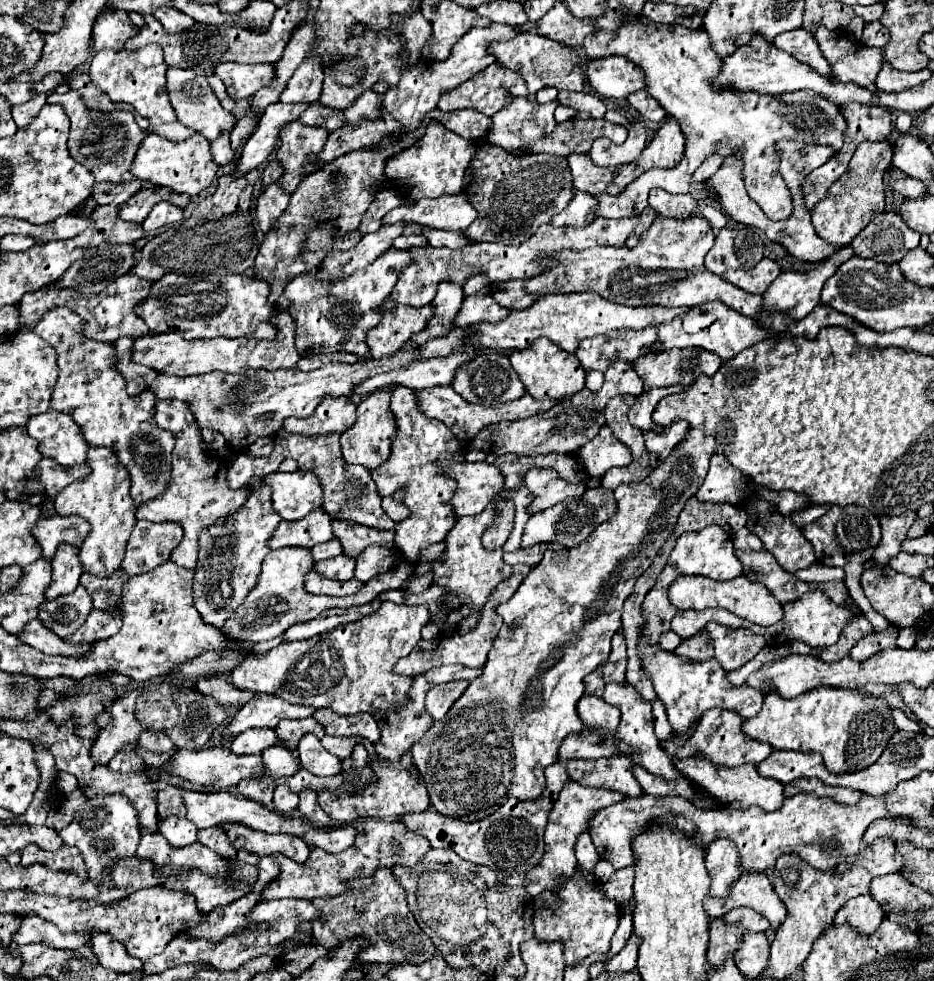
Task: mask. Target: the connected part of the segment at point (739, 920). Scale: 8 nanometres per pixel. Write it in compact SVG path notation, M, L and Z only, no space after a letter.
M749 907L733 909L731 913L727 913L725 919L729 923L737 923L743 929L749 929L749 931L763 931L765 933L771 927L771 923L767 923L767 919L763 915L759 915L757 911L751 911Z

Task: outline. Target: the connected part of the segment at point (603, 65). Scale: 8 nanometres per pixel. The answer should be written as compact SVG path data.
M607 57L589 61L587 79L599 95L615 99L623 99L645 87L643 71L625 57Z

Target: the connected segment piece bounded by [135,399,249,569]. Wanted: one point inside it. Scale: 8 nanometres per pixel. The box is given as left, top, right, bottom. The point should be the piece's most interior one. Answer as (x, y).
(197, 496)

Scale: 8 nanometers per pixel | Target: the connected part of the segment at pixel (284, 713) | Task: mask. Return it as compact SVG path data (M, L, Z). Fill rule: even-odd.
M257 693L255 699L251 699L251 703L247 703L235 715L235 719L221 729L221 739L231 739L251 727L275 729L281 719L305 719L315 711L317 711L315 707L299 707L287 703L285 699L279 699L277 695Z

